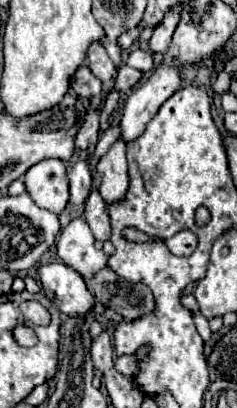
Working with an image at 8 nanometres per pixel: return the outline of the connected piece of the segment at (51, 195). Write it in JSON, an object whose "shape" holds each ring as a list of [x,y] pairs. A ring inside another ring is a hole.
{"shape":[[[42,160],[24,174],[26,192],[36,206],[60,214],[68,202],[68,178],[62,160]]]}

